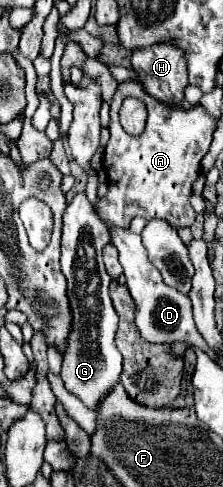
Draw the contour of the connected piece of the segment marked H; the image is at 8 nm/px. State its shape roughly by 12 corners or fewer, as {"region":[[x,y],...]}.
{"region":[[175,44],[133,50],[133,70],[155,100],[179,104],[185,52]]}

